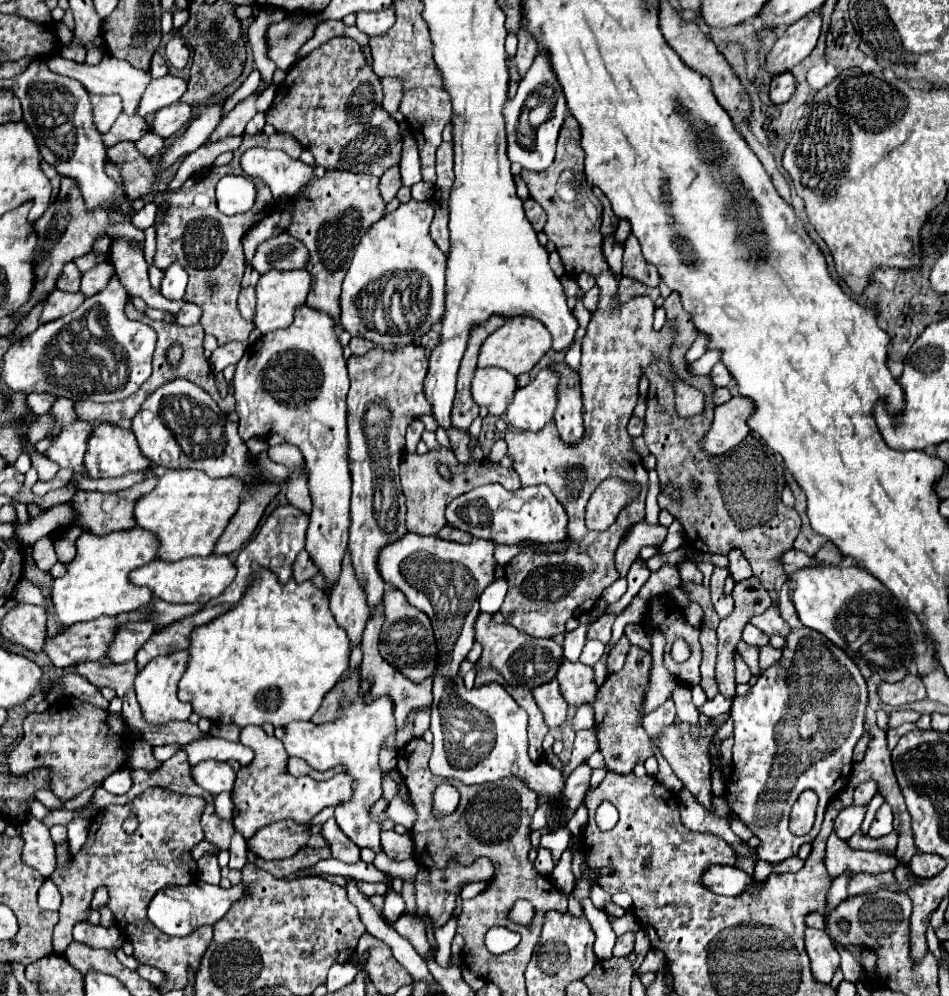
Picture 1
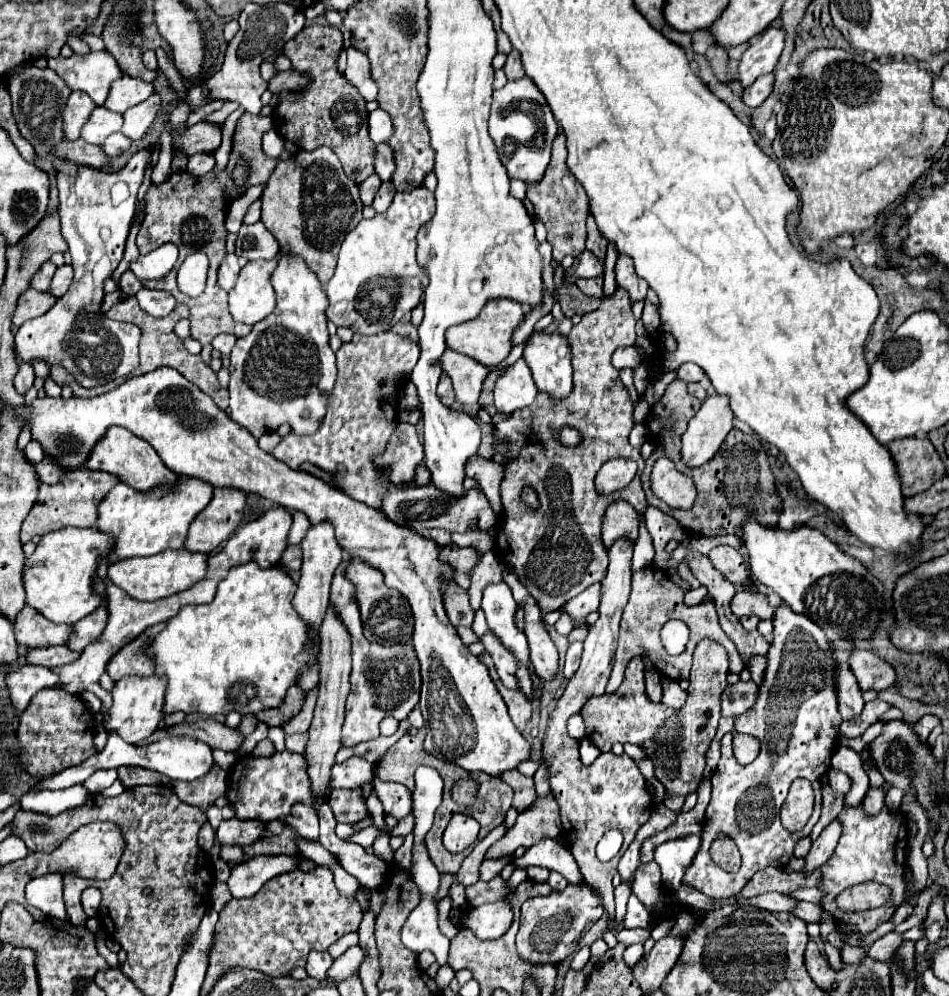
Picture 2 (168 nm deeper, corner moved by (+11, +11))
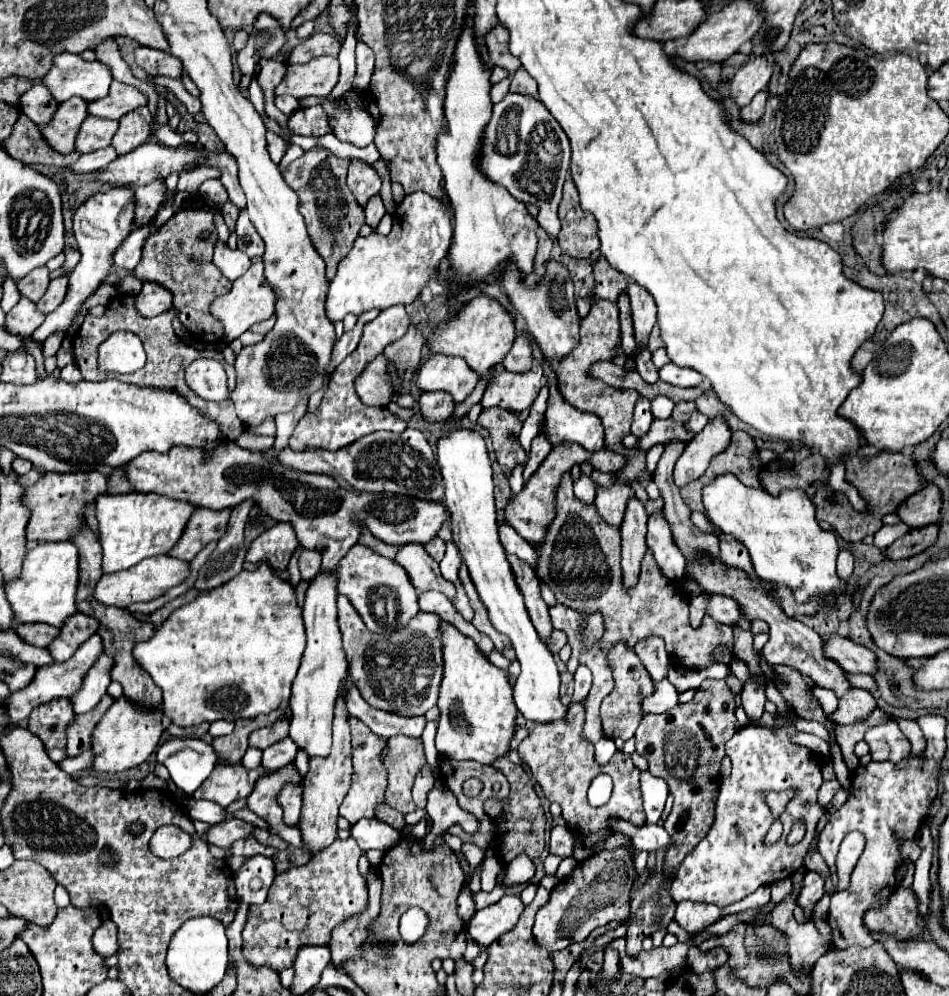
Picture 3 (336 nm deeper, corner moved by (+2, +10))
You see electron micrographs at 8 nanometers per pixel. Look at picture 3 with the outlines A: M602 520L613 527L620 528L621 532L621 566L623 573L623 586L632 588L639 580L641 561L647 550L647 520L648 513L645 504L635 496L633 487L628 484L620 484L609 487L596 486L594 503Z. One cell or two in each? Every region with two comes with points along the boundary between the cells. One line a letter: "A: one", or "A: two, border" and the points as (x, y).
A: two, border (634, 496), (625, 505), (623, 519), (619, 524), (620, 527)

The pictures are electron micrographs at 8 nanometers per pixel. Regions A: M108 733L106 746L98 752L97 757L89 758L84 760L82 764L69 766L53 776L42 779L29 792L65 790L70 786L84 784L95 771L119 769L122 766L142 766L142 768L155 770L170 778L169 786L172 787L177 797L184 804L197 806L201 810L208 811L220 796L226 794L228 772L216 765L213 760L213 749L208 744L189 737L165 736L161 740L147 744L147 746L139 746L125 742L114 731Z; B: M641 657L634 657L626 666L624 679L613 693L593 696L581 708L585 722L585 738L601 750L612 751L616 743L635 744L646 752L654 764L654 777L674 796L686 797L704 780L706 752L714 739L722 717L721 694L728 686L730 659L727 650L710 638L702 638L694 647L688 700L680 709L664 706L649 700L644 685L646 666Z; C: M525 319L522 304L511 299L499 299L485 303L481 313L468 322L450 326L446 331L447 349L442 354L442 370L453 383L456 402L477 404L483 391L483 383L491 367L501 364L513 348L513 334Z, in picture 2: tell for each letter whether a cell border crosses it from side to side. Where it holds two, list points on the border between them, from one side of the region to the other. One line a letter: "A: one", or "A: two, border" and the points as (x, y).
A: two, border (215, 765), (196, 780), (177, 779), (171, 781)
B: two, border (678, 709), (676, 714), (659, 729), (659, 732), (651, 739), (646, 740), (640, 747)
C: two, border (447, 347), (468, 355), (489, 368)

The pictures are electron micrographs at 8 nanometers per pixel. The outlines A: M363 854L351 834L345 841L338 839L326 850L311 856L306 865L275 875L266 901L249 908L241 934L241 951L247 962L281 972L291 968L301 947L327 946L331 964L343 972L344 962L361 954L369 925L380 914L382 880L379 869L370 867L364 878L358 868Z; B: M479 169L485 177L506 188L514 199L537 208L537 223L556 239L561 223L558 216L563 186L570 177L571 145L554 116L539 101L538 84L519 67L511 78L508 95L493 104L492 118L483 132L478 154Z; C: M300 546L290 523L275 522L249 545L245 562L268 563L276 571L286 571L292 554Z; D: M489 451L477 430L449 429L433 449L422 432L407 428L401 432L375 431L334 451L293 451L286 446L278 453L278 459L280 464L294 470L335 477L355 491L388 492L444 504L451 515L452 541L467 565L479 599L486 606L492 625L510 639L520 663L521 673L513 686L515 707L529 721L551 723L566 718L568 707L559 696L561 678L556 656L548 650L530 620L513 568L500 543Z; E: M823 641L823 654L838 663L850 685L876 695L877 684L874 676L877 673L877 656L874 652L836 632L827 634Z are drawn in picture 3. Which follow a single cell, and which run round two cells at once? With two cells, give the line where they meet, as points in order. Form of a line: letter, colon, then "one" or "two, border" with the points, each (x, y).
A: two, border (365, 878), (365, 908), (341, 921), (332, 930), (327, 945)
B: two, border (509, 92), (527, 94), (538, 100)
C: one
D: two, border (436, 449), (436, 462), (444, 485), (443, 503)
E: two, border (845, 674), (847, 672), (863, 672), (873, 677)

